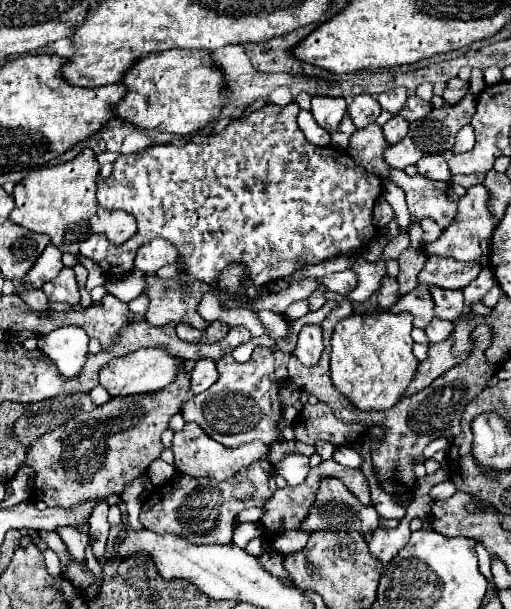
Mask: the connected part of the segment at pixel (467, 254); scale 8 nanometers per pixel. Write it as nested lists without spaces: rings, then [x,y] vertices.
[[[475,185],[475,187],[467,189],[467,193],[459,201],[459,221],[451,223],[451,227],[445,229],[435,242],[425,245],[425,253],[437,255],[437,257],[451,257],[457,261],[475,261],[481,267],[489,267],[489,259],[479,249],[479,241],[485,235],[491,235],[495,231],[495,223],[489,213],[487,199],[489,199],[489,193],[483,185]]]

